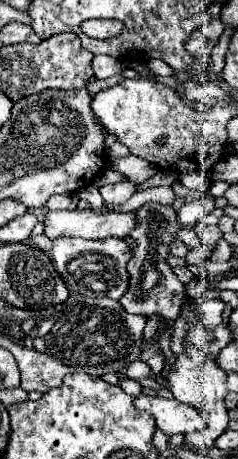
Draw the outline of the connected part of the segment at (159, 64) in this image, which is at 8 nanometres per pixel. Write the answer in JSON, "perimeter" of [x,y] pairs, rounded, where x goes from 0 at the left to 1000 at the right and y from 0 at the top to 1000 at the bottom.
{"perimeter":[[[630,131],[630,135],[622,135],[622,148],[630,148],[655,166],[723,166],[723,161],[731,161],[731,153],[723,153],[706,139],[689,139],[689,131]]]}

